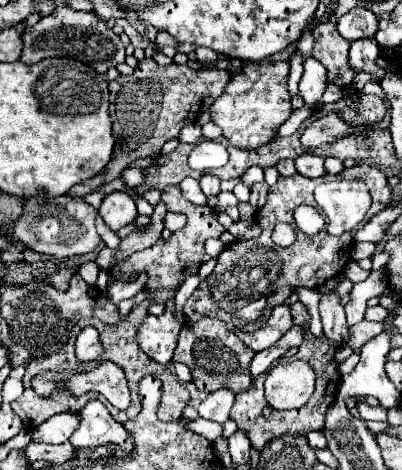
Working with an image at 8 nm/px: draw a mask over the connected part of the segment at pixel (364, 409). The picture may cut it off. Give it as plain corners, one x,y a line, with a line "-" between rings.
352,399
352,405
358,409
360,417
364,421
386,421
386,411
384,409
376,409
376,407
370,407
366,401
358,401

